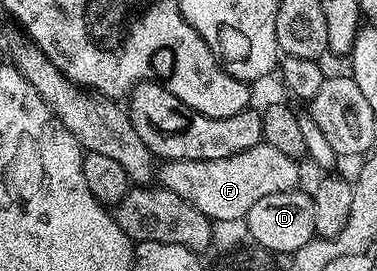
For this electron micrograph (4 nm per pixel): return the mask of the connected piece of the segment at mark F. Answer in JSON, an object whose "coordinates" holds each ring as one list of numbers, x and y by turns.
{"coordinates":[[263,141,244,153,216,161,172,159,163,162,157,168,156,177,161,186,184,197,184,201,200,209,200,213,204,213,207,219,232,221,246,218,248,209,252,209,260,197,295,190,299,186,298,166,295,160,280,153,280,149,272,149]]}

